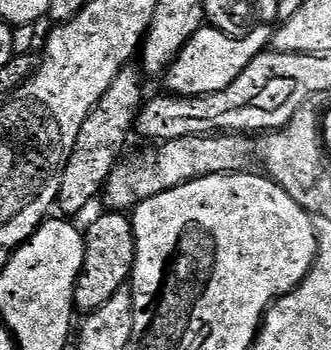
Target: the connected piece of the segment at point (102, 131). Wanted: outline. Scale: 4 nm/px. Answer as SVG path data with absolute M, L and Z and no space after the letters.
M137 67L122 68L112 78L112 84L96 102L96 106L80 126L80 134L76 134L76 146L72 146L72 154L68 158L68 166L64 166L64 174L60 182L56 208L63 217L74 218L77 212L82 212L106 187L106 180L115 164L119 163L118 151L126 144L126 139L132 136L134 121L144 103L142 96L143 73Z

